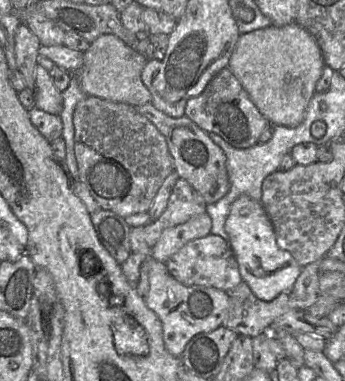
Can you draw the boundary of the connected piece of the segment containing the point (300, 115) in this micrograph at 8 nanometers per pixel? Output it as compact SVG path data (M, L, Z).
M296 22L240 34L228 62L228 68L259 112L272 125L286 127L296 127L303 121L324 67L316 40Z

